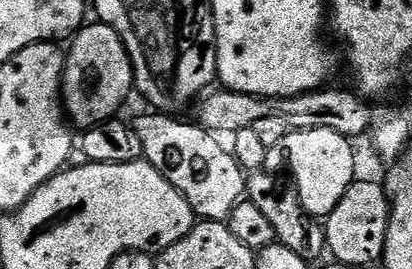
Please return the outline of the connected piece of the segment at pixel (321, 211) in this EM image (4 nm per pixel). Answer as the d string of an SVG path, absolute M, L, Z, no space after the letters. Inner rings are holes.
M328 128L292 130L277 148L267 151L267 160L279 166L287 162L305 212L316 220L323 220L333 212L333 208L337 208L337 204L341 204L341 196L345 196L351 183L356 181L355 150L351 146L354 146L352 139Z

